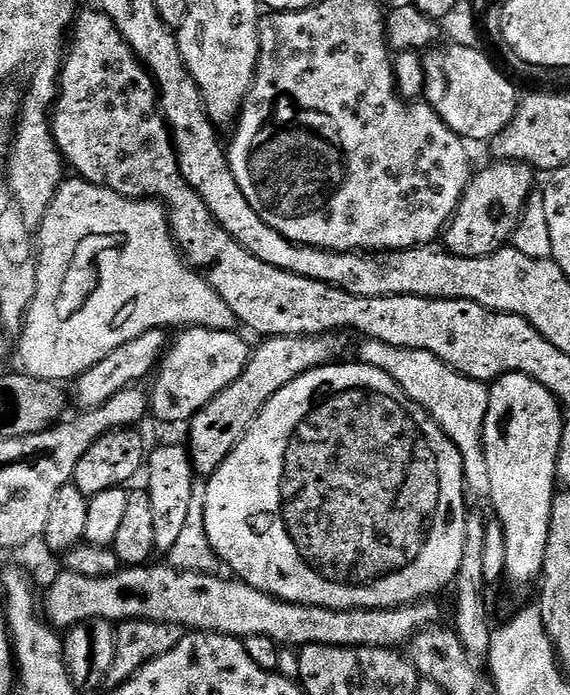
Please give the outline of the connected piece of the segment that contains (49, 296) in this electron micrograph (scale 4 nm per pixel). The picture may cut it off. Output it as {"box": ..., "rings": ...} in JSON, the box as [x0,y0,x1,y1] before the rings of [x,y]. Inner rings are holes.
{"box":[18,178,238,381],"rings":[[[79,178],[65,179],[56,189],[54,198],[48,204],[48,209],[44,211],[44,221],[40,223],[38,229],[38,251],[34,259],[38,270],[38,290],[34,294],[34,302],[28,308],[28,316],[24,320],[24,331],[20,333],[18,343],[20,343],[20,360],[24,363],[23,371],[39,380],[75,381],[77,376],[90,370],[90,366],[102,362],[102,358],[106,358],[110,350],[118,350],[118,346],[130,342],[130,338],[138,338],[138,334],[146,334],[146,330],[155,328],[180,330],[185,326],[191,326],[218,331],[237,331],[238,321],[234,310],[230,310],[230,306],[226,306],[222,298],[218,298],[218,294],[204,281],[204,277],[195,268],[189,266],[180,255],[180,249],[177,248],[176,241],[172,238],[172,229],[168,226],[167,211],[159,200],[132,200],[114,190]]]}

